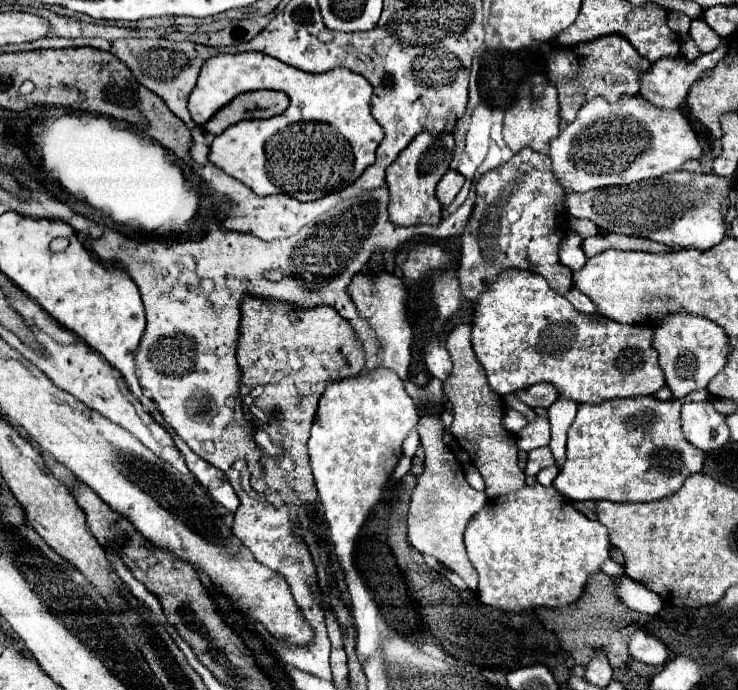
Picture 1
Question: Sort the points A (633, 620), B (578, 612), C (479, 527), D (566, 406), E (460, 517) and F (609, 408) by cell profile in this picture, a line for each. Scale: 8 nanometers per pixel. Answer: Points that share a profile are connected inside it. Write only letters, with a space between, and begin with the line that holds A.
A B
C
D
E
F

